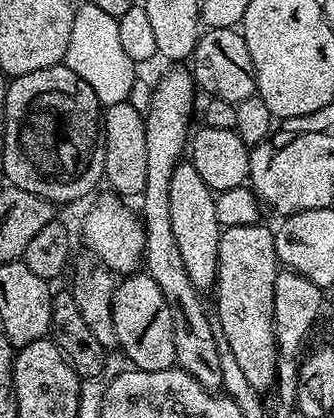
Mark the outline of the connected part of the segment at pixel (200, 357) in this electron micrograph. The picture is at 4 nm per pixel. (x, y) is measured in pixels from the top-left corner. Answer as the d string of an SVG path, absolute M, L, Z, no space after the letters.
M168 68L156 82L152 99L148 102L144 127L146 128L146 184L142 201L144 223L143 269L162 289L170 305L171 319L174 320L174 350L177 367L194 376L206 389L216 392L222 387L222 371L218 357L217 333L200 300L201 293L190 284L182 252L174 240L174 227L170 224L170 176L186 154L190 142L188 121L192 118L192 101L198 95L198 87L189 71L184 68Z

